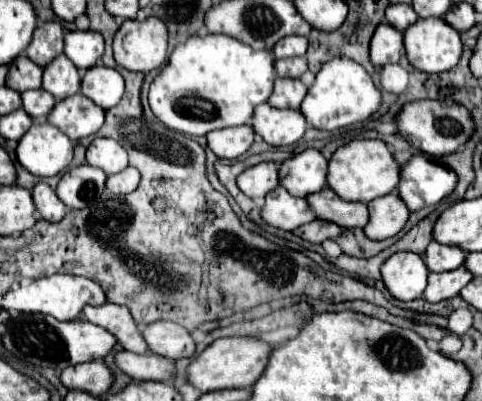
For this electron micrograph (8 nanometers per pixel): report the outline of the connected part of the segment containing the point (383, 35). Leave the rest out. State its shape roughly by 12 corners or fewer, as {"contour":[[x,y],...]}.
{"contour":[[379,24],[371,38],[371,62],[385,66],[403,56],[403,34]]}

